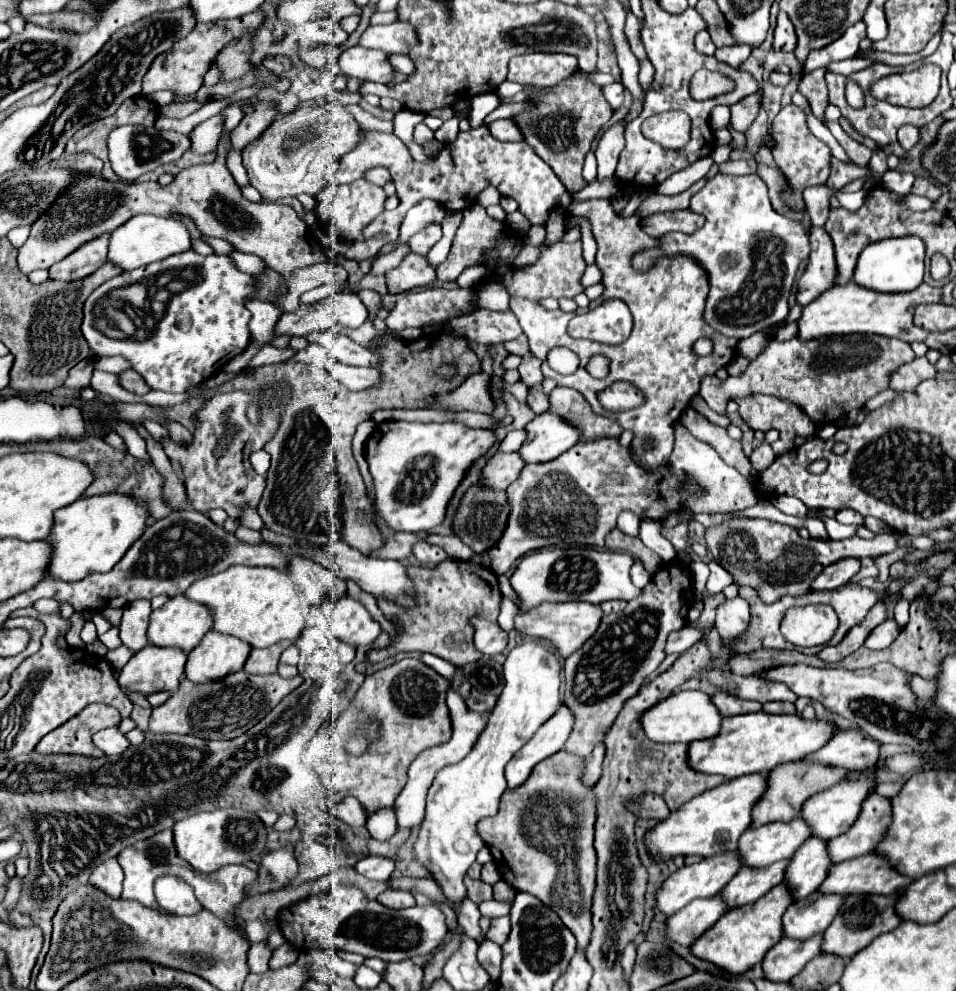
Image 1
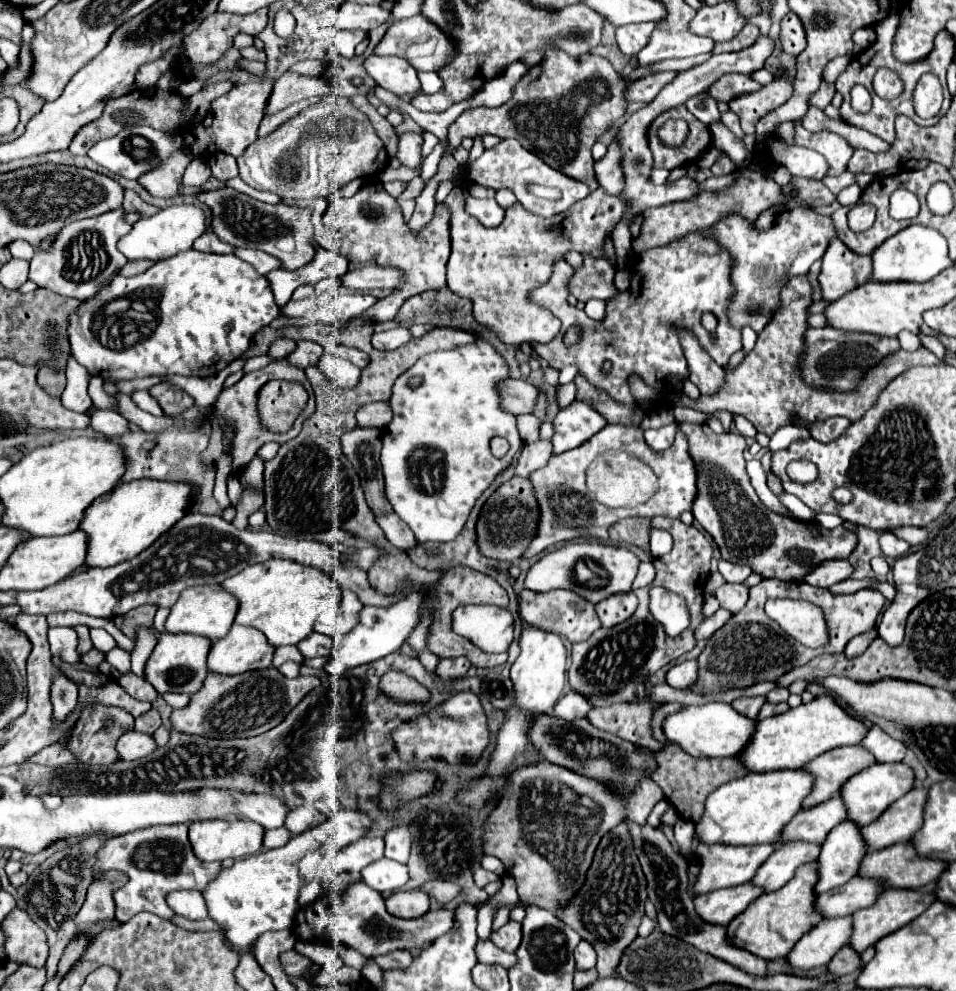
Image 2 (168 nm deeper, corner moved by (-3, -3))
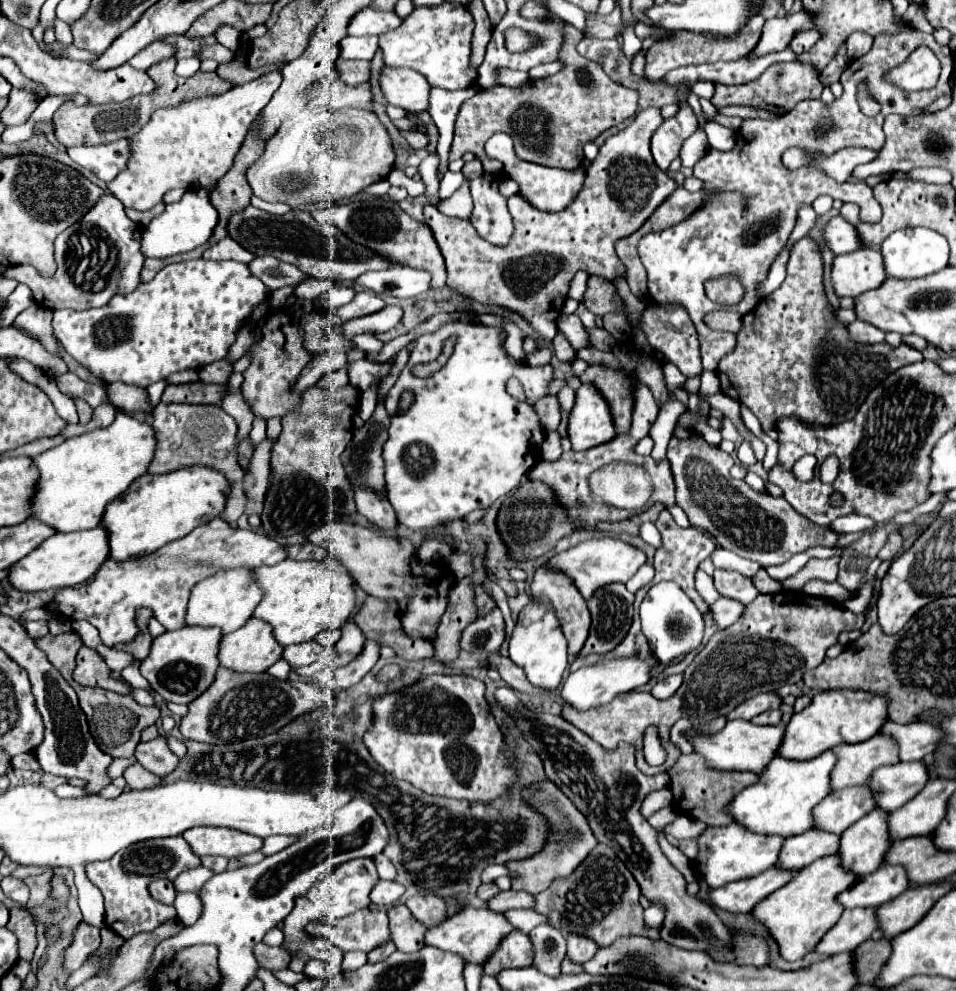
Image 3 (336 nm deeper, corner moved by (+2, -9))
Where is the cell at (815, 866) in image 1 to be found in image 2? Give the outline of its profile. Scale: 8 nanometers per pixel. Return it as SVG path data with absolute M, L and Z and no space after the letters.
M852 820L838 824L824 840L822 852L818 856L816 894L842 886L854 878L866 852L868 848L862 840L860 826Z

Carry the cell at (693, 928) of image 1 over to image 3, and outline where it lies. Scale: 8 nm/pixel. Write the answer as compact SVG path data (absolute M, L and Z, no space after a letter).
M775 868L765 870L757 878L747 878L745 882L731 882L709 892L709 900L715 908L731 914L747 914L755 908L757 902L767 898L777 888L785 886L791 880L791 872L781 872Z

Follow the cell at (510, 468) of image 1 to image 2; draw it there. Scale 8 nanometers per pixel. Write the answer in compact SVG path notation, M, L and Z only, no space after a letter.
M538 440L534 444L524 444L518 464L516 464L516 476L528 478L534 470L542 468L552 456L552 444L550 440Z

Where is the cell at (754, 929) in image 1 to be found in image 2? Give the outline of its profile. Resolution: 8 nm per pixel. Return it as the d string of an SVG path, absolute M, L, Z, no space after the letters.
M818 862L802 864L802 868L796 870L794 878L788 880L780 890L766 892L760 898L756 898L742 914L738 914L730 924L728 932L732 932L732 942L740 948L764 958L786 958L790 948L810 930L814 924L818 924L822 918L818 912L814 912L814 884L818 880Z

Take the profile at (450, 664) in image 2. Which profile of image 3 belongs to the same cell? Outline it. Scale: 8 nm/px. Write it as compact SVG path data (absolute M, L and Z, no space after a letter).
M469 578L459 580L449 592L447 610L437 626L437 634L433 638L435 660L439 664L449 664L459 658L459 638L461 630L467 626L465 620L475 618L475 604L473 604L473 584Z

